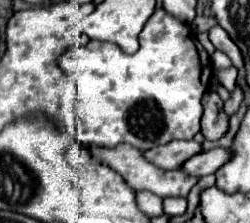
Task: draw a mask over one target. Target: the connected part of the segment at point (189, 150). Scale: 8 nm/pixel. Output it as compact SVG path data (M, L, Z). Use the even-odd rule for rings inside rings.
M172 140L162 148L146 150L144 156L148 156L148 160L164 170L178 170L188 158L196 156L198 152L202 152L202 144L196 140Z

